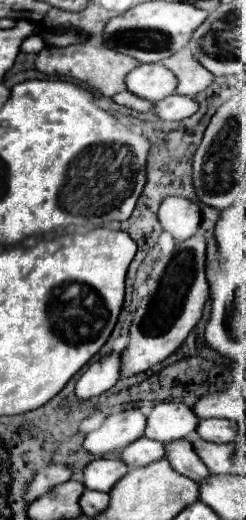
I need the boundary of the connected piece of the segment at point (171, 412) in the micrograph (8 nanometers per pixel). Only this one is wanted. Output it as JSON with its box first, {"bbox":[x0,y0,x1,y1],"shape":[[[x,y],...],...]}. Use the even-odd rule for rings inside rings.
{"bbox":[146,402,198,444],"shape":[[[158,402],[146,418],[146,436],[162,444],[190,438],[198,426],[198,418],[182,402]]]}

